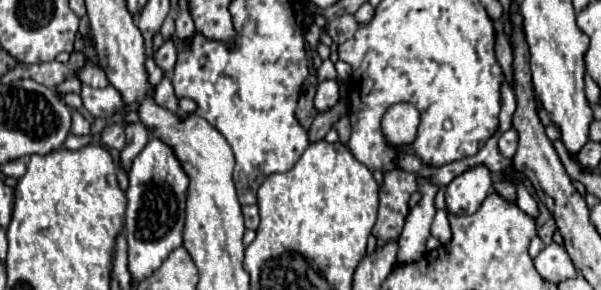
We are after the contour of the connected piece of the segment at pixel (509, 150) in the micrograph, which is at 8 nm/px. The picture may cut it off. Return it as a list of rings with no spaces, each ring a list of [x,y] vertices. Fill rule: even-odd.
[[[515,130],[503,132],[503,136],[499,138],[499,152],[511,160],[515,150],[517,150],[517,132]]]

